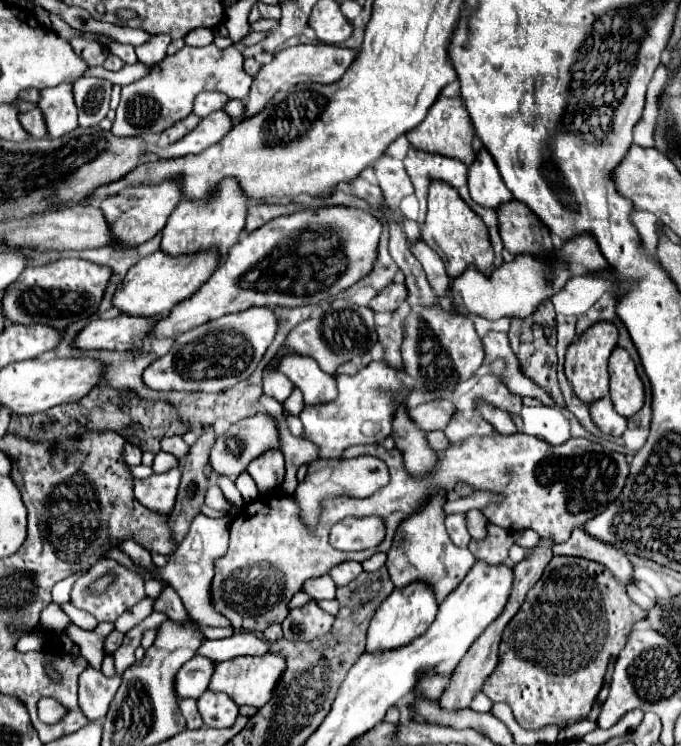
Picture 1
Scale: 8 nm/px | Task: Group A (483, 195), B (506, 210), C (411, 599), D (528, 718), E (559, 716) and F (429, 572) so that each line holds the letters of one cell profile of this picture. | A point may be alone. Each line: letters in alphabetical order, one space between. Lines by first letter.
A
B
C
D E
F

